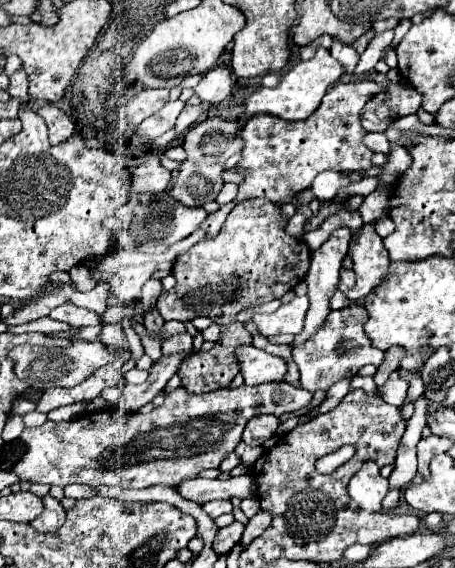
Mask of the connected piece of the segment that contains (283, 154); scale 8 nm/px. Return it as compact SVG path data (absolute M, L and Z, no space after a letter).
M356 81L356 83L336 83L326 97L322 99L322 105L316 109L314 115L310 115L306 121L284 121L280 117L258 113L254 115L242 129L244 149L242 149L242 161L238 167L242 167L244 183L238 189L238 195L232 203L222 205L216 213L208 215L208 219L202 223L202 229L206 229L206 235L218 233L218 229L224 225L228 213L234 209L236 203L246 199L264 197L272 203L290 201L300 191L308 189L314 181L314 177L320 171L366 171L372 167L372 151L362 145L362 137L366 135L366 129L362 129L360 123L360 111L370 99L372 93L382 89L382 85L374 81Z

